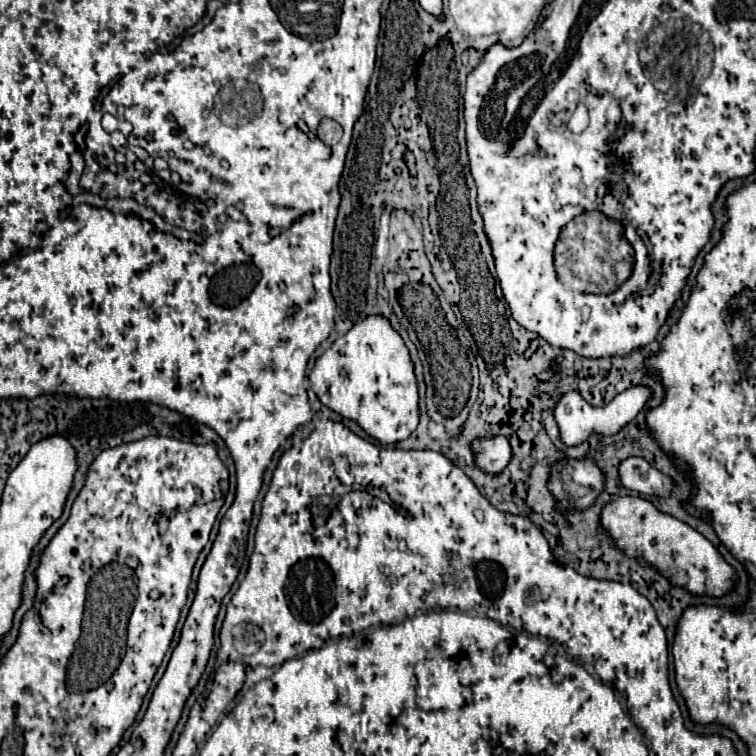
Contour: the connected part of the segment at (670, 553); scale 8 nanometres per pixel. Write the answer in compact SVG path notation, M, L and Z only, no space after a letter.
M620 497L616 501L612 501L610 505L604 507L602 511L602 527L614 537L616 545L630 557L642 557L642 563L650 563L654 567L658 567L674 585L682 585L692 593L708 593L714 597L724 595L732 583L734 583L734 569L720 557L720 553L714 549L714 545L704 539L698 531L694 531L692 527L688 527L686 523L660 513L650 501L640 499L640 497Z

